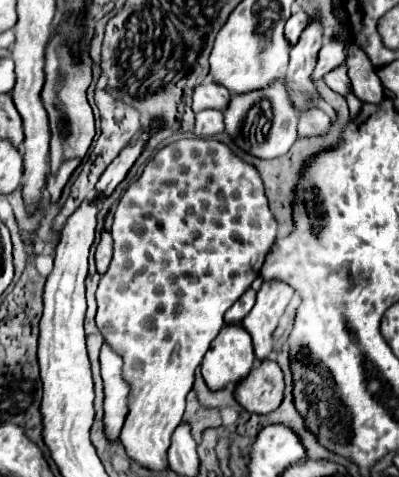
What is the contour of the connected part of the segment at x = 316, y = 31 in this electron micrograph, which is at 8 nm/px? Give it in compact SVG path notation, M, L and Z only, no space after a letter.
M320 16L310 18L308 28L302 32L300 40L296 46L292 46L290 50L290 66L286 72L286 82L288 82L288 90L292 94L292 100L296 104L296 108L306 110L310 104L308 94L316 94L316 88L310 80L314 66L316 66L316 56L320 52L324 44L324 36L322 36L322 20Z

